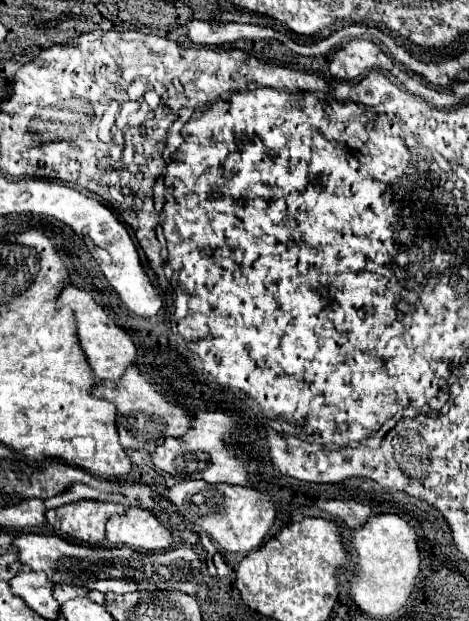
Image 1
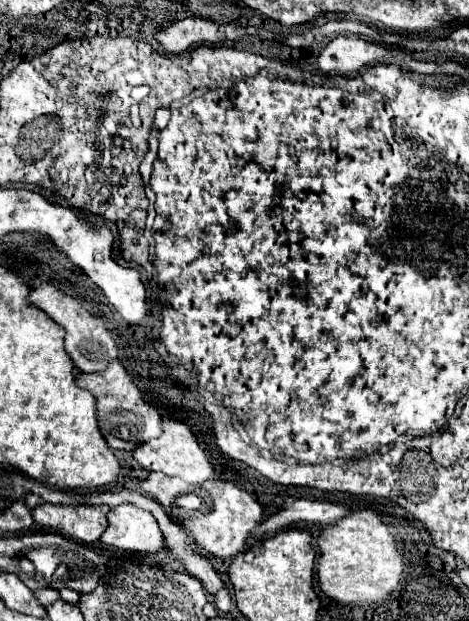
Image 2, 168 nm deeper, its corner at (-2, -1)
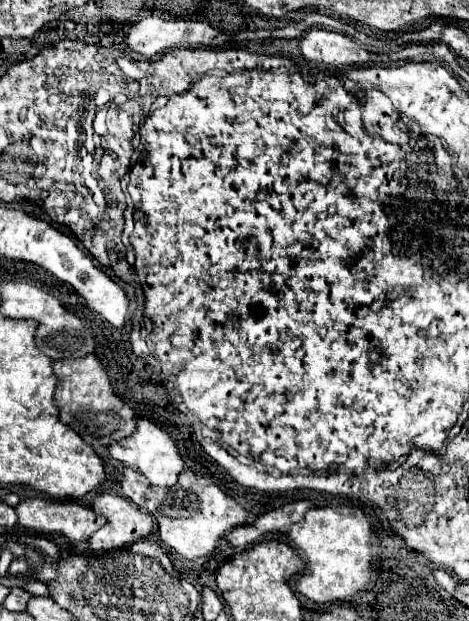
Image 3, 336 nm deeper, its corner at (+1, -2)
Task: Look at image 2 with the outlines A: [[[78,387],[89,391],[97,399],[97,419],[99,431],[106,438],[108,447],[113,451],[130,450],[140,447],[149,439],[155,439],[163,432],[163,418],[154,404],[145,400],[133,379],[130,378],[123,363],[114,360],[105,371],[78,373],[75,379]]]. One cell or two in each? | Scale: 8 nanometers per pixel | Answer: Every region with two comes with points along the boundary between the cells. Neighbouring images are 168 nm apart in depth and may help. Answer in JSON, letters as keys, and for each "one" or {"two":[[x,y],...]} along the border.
{"A":"one"}

